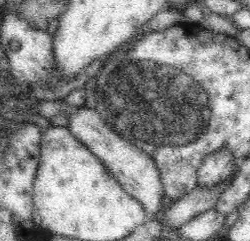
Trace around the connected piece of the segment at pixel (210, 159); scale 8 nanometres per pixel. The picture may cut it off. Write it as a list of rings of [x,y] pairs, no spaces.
[[[218,150],[204,157],[197,173],[198,186],[212,186],[221,184],[234,171],[234,156],[231,150]]]

